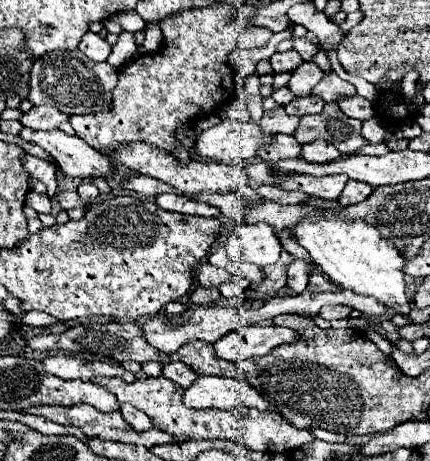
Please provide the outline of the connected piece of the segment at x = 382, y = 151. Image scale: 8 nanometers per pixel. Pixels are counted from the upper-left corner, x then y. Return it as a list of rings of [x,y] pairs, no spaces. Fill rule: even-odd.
[[[379,143],[375,145],[366,145],[361,147],[355,154],[357,155],[371,155],[371,156],[382,156],[388,153],[390,150],[385,143]]]

